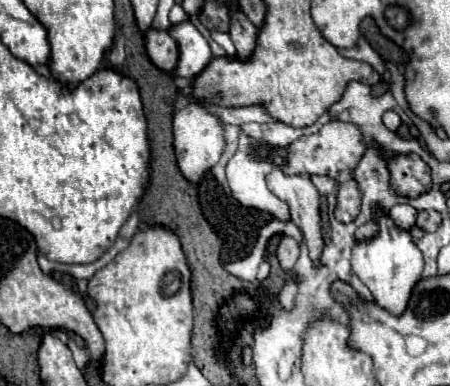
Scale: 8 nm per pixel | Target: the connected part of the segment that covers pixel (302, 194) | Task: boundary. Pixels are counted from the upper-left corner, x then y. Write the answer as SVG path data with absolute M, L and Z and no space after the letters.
M274 167L266 177L270 191L290 207L290 219L300 227L310 257L318 259L322 251L320 233L320 193L312 185L308 175L286 175L282 167Z

